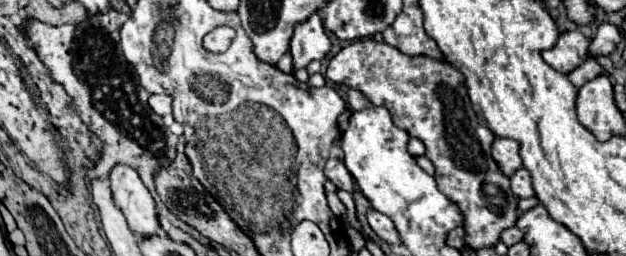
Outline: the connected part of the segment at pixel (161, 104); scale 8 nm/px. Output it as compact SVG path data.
M150 95L150 99L148 99L150 107L152 107L158 115L168 115L168 113L172 113L172 101L174 101L174 99L170 99L170 95Z

